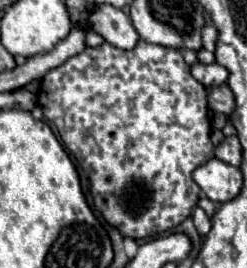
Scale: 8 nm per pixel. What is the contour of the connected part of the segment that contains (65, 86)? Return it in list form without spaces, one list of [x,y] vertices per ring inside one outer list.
[[[145,40],[131,52],[119,50],[109,42],[97,48],[87,46],[81,54],[43,76],[39,106],[45,118],[57,126],[65,148],[87,174],[95,210],[109,226],[117,228],[123,238],[147,240],[165,234],[197,208],[201,190],[191,174],[209,160],[209,152],[213,158],[207,88],[191,76],[177,48],[155,46]]]

